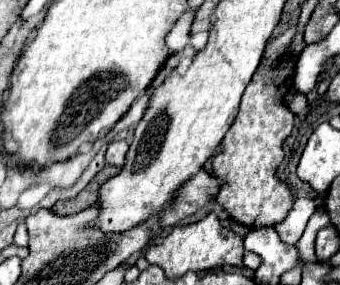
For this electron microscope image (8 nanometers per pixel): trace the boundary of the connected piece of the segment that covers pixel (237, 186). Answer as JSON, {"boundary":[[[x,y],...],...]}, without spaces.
{"boundary":[[[288,56],[280,62],[258,70],[248,84],[240,112],[222,140],[218,154],[212,158],[214,174],[224,182],[216,202],[242,226],[254,230],[262,226],[276,226],[294,206],[294,196],[286,182],[276,178],[276,170],[284,160],[282,142],[290,136],[294,114],[284,106],[284,96],[292,86],[294,60]]]}

